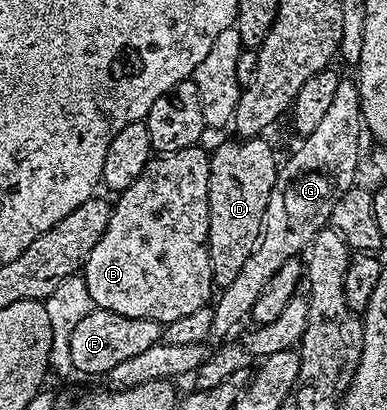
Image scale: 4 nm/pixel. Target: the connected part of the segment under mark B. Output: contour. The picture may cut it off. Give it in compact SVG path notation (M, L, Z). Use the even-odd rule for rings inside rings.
M194 146L154 155L143 174L116 197L107 230L103 230L83 269L96 307L127 318L147 318L164 326L210 303L215 292L209 257L210 153L203 149Z

